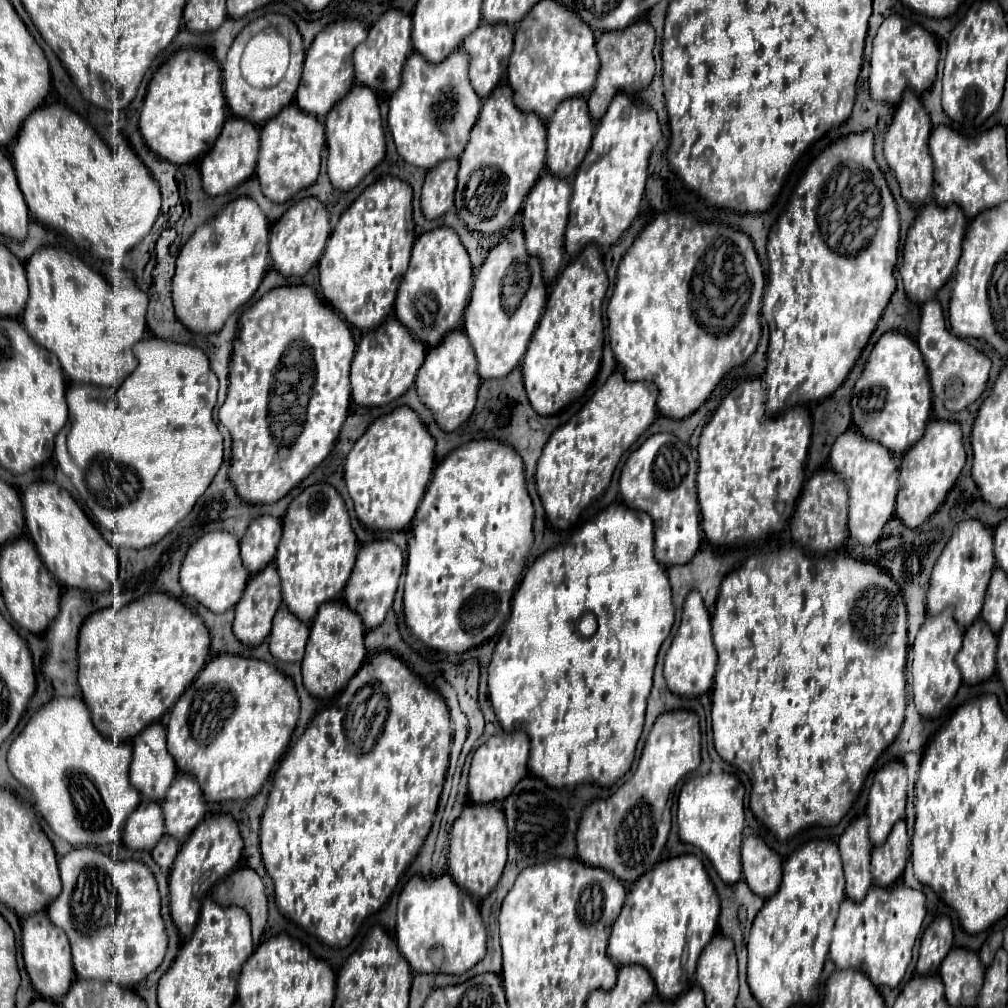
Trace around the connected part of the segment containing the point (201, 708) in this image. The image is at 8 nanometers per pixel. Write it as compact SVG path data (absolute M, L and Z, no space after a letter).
M222 653L206 663L192 685L176 701L168 721L168 751L180 771L192 773L198 779L208 801L250 799L262 789L274 763L286 751L298 721L298 709L300 701L294 683L284 673L278 673L274 665Z

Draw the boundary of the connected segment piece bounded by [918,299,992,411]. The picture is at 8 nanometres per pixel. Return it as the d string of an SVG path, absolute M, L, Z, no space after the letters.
M930 299L922 305L922 317L920 317L920 331L918 331L918 347L922 351L924 363L930 373L932 393L944 401L944 407L948 411L962 411L972 401L976 401L988 381L988 373L992 367L992 361L986 353L972 347L968 341L958 339L950 331L946 331L942 305L936 299Z

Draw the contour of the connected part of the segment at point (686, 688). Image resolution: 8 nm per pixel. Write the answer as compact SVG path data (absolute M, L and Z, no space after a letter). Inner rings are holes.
M694 589L688 593L684 601L682 623L664 657L664 677L672 693L684 697L698 697L712 687L714 669L716 669L716 649L710 633L710 613L702 601L702 595Z

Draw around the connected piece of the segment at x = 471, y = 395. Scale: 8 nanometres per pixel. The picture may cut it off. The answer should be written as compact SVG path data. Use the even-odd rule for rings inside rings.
M452 329L442 337L442 341L428 349L422 367L418 369L416 389L426 407L432 409L434 419L442 429L454 431L466 417L470 417L476 401L476 393L480 387L480 375L476 371L476 355L474 349L462 329Z

